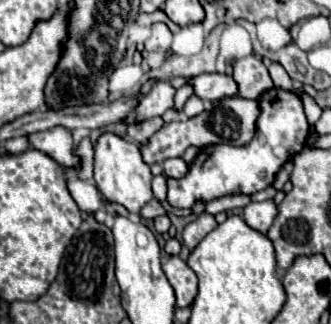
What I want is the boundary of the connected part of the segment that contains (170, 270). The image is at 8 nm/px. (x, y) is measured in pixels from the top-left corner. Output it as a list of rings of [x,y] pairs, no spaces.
[[[168,257],[162,263],[162,269],[174,289],[176,307],[190,307],[198,293],[198,277],[196,273],[182,261],[180,257]]]

